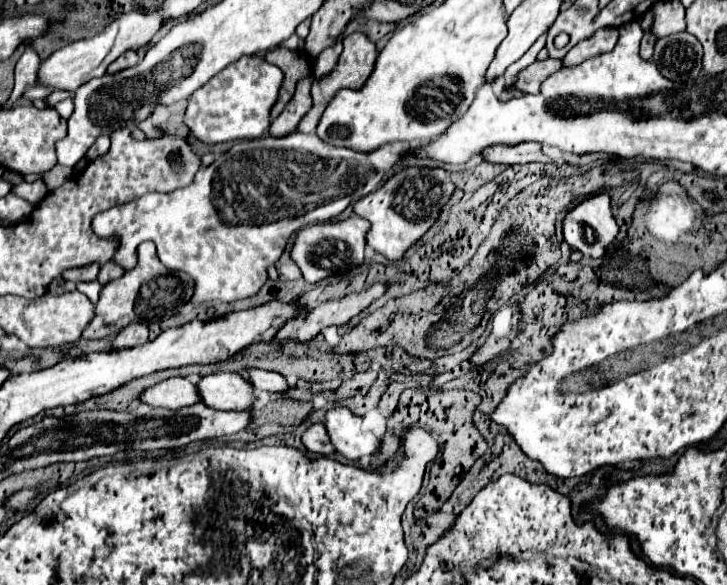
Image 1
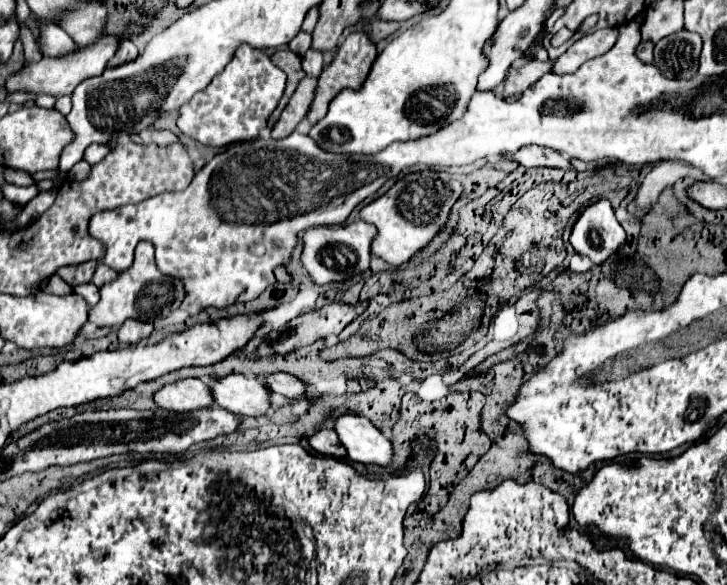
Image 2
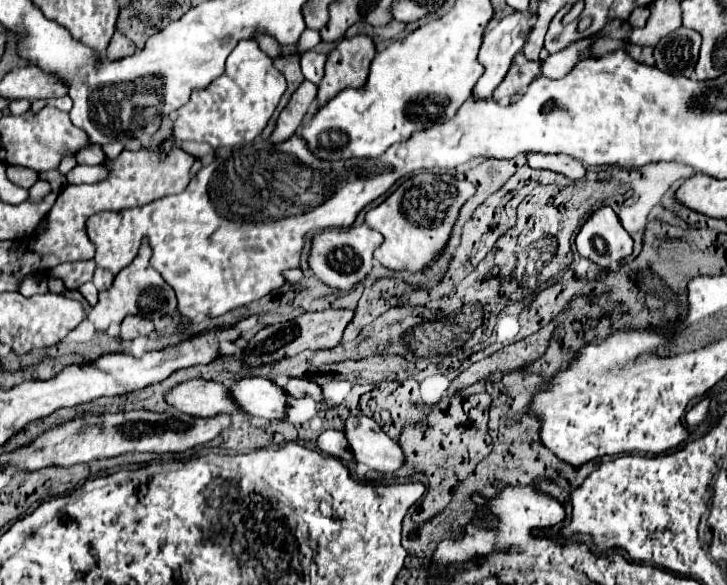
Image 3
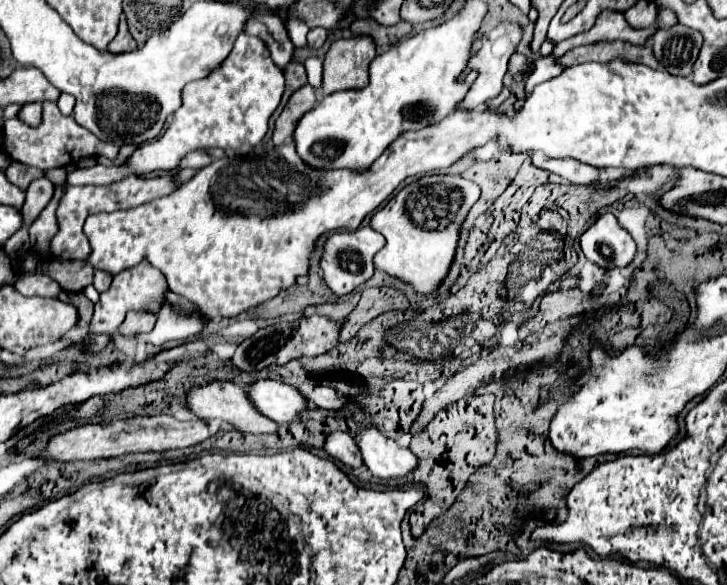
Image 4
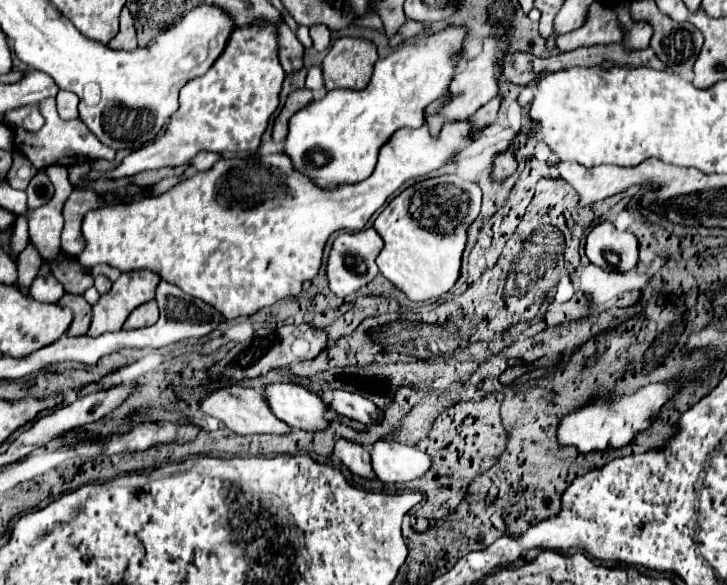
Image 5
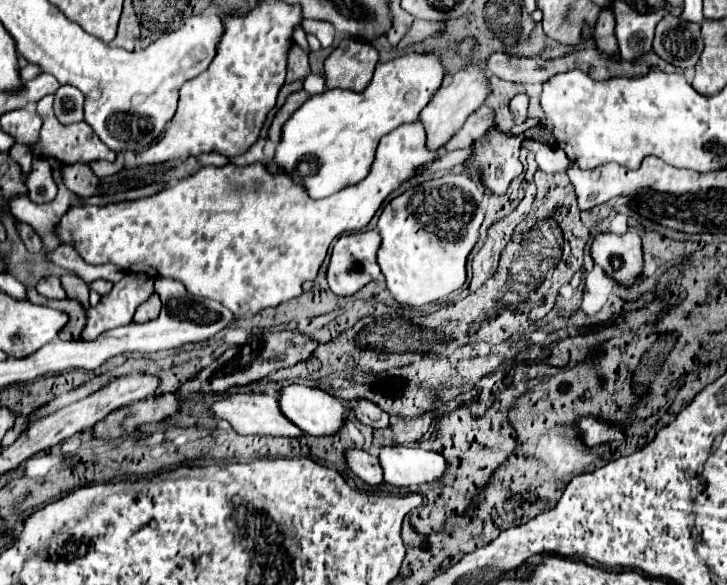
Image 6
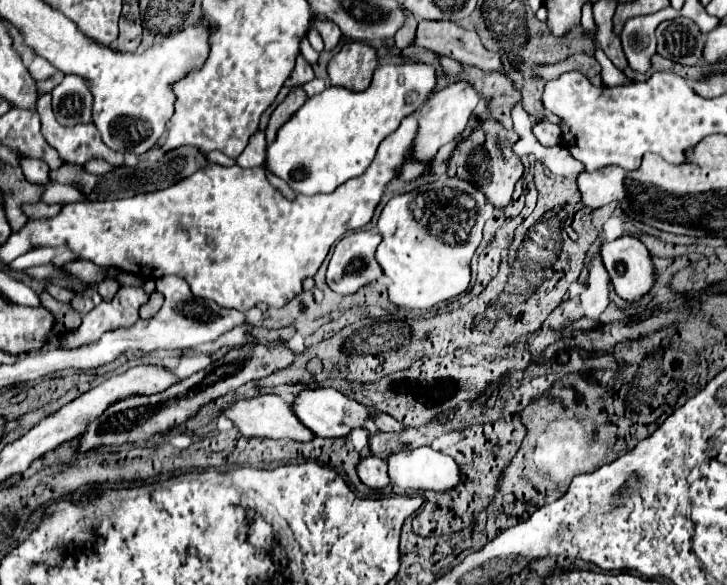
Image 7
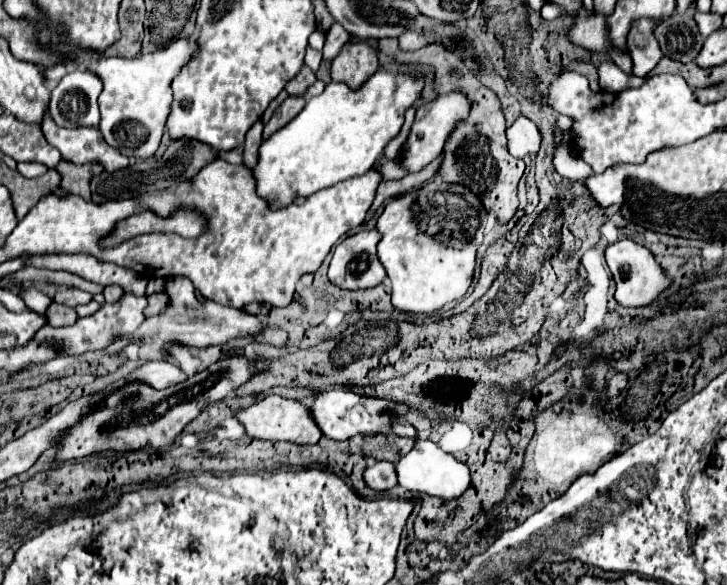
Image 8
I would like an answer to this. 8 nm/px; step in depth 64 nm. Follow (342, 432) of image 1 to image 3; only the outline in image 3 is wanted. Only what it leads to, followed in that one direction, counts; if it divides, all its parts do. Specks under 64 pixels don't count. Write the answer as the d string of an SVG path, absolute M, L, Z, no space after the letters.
M350 416L346 420L344 434L350 442L356 462L366 464L380 474L396 472L406 462L406 456L402 454L402 448L398 448L398 442L388 438L368 416Z

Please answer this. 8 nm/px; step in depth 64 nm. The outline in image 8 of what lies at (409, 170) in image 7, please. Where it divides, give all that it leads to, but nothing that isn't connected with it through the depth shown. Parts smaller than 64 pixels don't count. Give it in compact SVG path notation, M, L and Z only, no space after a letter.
M380 158L374 164L374 168L382 170L382 178L386 178L386 180L398 180L398 178L402 178L406 174L406 170L400 168L400 162L398 160L390 160L390 158Z

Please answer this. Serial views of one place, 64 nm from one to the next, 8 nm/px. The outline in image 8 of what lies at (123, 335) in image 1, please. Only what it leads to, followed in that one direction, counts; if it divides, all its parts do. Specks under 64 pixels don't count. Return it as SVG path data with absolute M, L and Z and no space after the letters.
M162 292L162 294L152 294L148 296L148 306L146 306L146 316L156 316L160 314L164 308L166 308L166 302L168 302L168 296Z

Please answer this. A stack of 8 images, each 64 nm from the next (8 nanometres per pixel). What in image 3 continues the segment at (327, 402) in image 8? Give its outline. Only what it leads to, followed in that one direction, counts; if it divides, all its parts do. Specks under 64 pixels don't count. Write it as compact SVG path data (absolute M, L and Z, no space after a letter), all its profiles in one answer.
M242 378L230 392L244 412L266 422L282 420L290 408L288 392L268 378Z

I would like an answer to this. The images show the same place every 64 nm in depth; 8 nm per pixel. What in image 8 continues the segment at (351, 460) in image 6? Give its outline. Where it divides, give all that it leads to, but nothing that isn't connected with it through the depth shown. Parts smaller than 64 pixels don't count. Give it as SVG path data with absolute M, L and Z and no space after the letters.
M376 462L376 464L368 466L366 472L364 472L364 480L376 492L390 490L398 484L398 476L394 474L392 462Z

